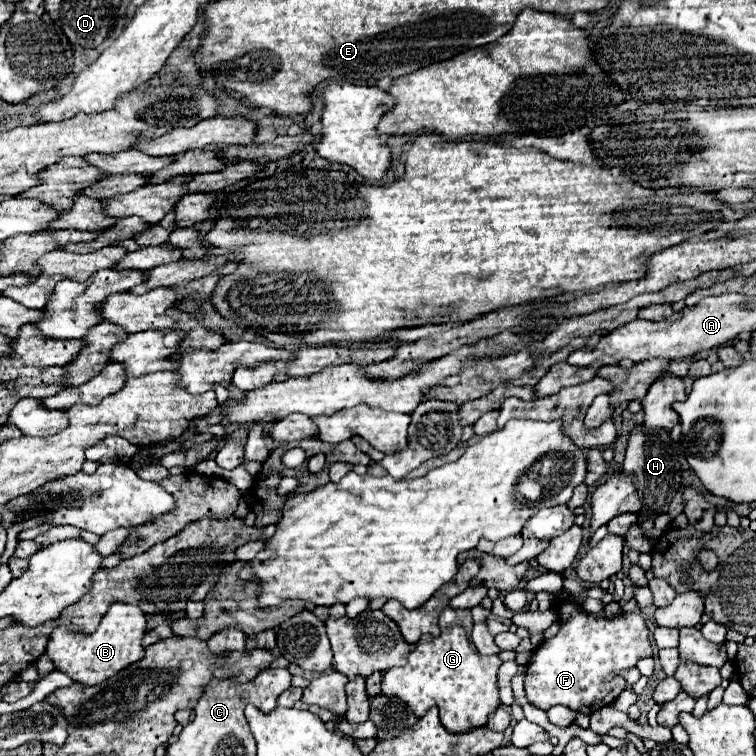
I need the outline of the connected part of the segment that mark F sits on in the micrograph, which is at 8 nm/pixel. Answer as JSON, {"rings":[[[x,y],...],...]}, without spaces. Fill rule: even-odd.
{"rings":[[[559,600],[555,610],[563,624],[557,636],[543,640],[533,650],[525,672],[527,698],[541,710],[563,704],[575,712],[591,714],[615,702],[615,698],[625,690],[625,680],[619,676],[623,668],[631,668],[641,658],[651,656],[645,618],[641,614],[623,614],[611,620],[597,618],[593,614],[585,614],[581,606],[569,600]],[[611,672],[617,676],[611,682],[605,682],[603,678]]]}

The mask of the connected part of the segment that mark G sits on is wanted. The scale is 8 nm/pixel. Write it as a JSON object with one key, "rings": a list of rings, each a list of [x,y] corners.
{"rings":[[[445,608],[439,616],[441,634],[437,638],[423,636],[403,668],[391,668],[383,674],[383,694],[399,696],[415,716],[423,716],[431,706],[439,708],[441,724],[453,732],[467,732],[487,724],[489,714],[499,706],[497,670],[501,660],[497,656],[483,656],[471,648],[471,612]]]}

